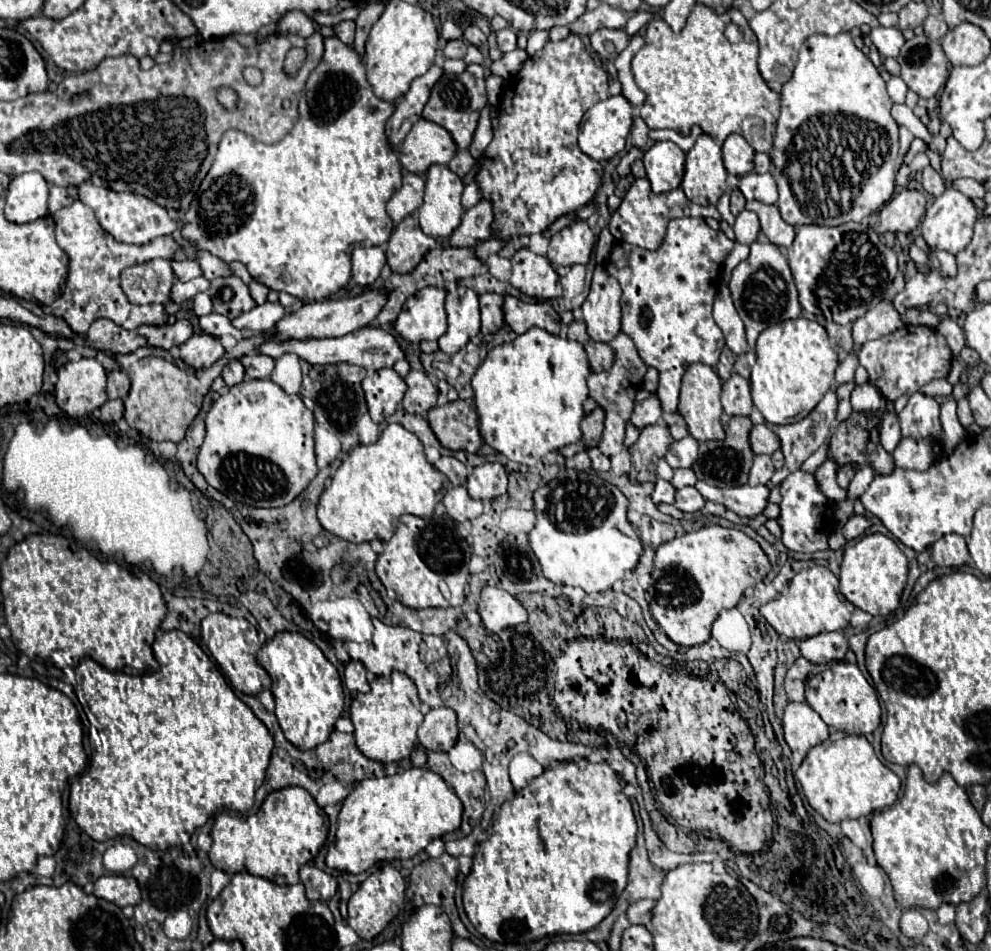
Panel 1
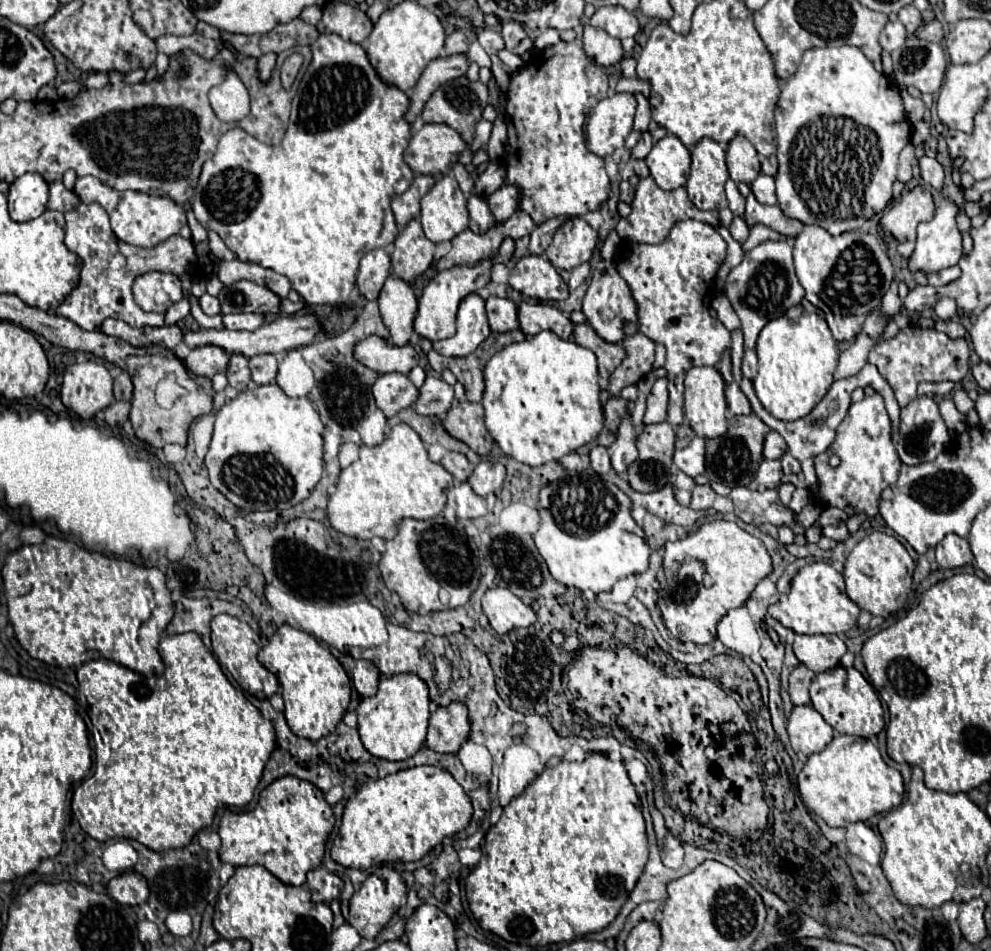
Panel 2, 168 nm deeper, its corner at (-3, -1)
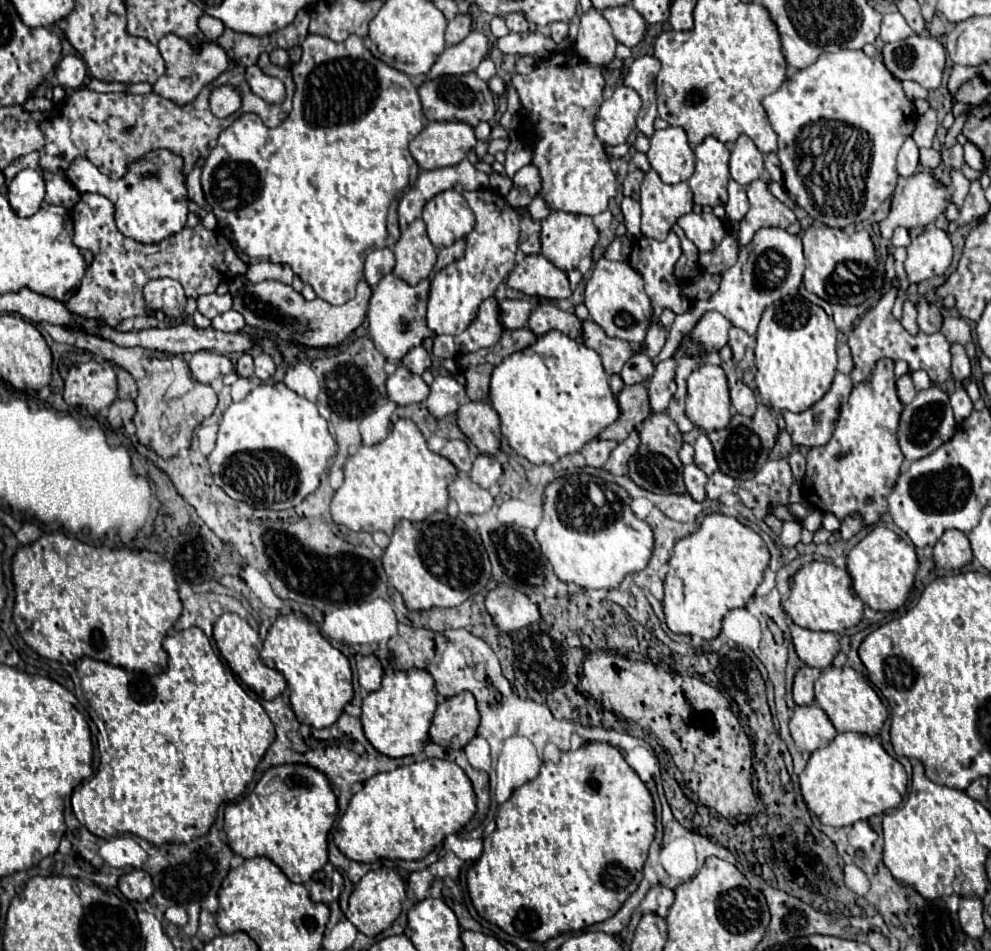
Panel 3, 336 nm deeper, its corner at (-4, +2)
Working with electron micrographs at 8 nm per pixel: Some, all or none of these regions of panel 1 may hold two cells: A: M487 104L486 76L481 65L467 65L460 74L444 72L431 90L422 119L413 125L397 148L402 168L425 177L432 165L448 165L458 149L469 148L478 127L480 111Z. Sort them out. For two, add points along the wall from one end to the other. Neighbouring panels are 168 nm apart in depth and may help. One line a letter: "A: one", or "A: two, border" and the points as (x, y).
A: two, border (422, 119), (440, 124), (450, 134), (458, 148)

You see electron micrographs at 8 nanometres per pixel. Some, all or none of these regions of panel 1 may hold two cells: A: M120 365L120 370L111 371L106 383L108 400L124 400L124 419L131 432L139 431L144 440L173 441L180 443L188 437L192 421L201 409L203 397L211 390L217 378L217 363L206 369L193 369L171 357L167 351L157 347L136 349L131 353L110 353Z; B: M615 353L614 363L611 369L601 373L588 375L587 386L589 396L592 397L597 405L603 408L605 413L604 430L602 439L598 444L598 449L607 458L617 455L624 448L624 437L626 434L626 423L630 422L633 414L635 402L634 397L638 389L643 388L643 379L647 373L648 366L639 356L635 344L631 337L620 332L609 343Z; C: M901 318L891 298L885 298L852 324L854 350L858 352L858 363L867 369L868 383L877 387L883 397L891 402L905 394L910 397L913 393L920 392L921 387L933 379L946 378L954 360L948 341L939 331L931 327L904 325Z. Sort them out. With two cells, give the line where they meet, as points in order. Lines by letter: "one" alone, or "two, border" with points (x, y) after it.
A: two, border (120, 370), (128, 376), (129, 380), (129, 390), (123, 397), (124, 399)
B: one
C: two, border (903, 326), (879, 338), (868, 340), (859, 351)

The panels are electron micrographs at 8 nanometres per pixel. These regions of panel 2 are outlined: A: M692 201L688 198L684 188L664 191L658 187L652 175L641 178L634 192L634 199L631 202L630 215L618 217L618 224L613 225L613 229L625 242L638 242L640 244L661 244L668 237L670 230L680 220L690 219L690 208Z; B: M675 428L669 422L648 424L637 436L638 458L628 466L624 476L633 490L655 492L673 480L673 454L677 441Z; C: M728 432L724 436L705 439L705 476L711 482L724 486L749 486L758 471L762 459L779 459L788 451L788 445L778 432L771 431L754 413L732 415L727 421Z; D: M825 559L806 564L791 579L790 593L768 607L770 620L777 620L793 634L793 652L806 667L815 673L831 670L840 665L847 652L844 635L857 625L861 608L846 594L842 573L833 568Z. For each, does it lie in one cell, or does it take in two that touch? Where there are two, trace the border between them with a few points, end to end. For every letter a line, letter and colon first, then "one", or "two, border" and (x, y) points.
A: one
B: one
C: two, border (771, 431), (763, 438), (763, 458)
D: two, border (793, 634), (836, 633), (843, 636)

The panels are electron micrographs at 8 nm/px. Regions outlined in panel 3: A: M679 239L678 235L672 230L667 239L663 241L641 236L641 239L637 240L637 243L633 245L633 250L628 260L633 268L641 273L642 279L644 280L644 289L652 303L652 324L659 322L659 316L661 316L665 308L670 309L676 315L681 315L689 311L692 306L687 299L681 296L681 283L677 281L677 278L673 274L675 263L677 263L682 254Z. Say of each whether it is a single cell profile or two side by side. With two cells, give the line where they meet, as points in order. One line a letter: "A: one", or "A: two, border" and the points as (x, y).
A: one

